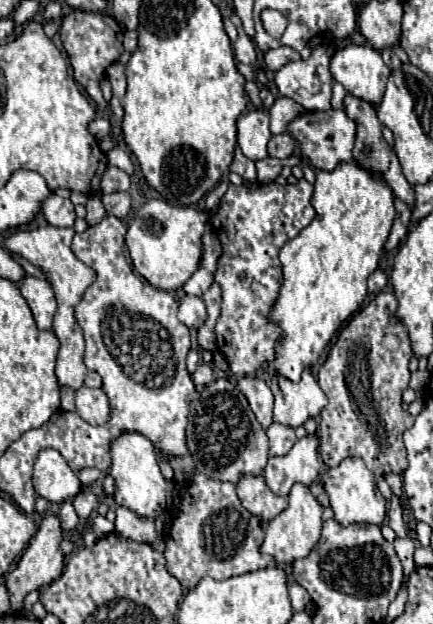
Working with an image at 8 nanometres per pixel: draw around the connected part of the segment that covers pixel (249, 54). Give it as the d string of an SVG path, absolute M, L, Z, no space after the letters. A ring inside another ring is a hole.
M242 27L238 29L238 39L236 39L236 43L234 43L234 55L236 55L238 61L242 61L242 63L246 63L246 65L252 65L252 67L254 67L256 61L258 61L256 47L254 47L252 39L244 33Z

